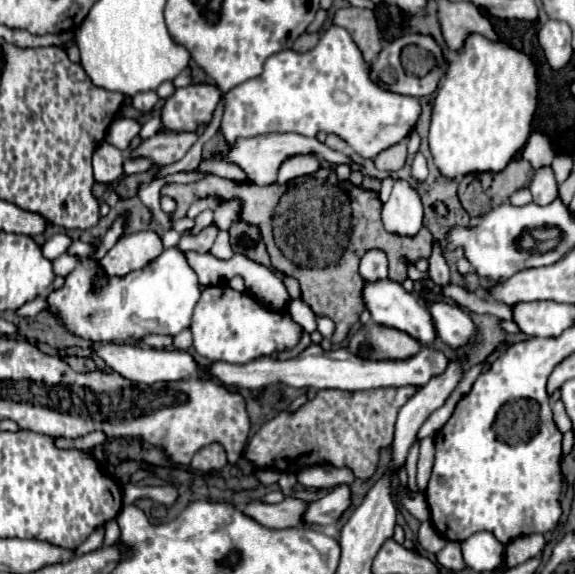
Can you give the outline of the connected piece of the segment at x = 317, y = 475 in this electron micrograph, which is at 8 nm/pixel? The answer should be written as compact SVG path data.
M320 465L310 466L297 473L297 481L305 487L327 489L340 484L351 484L355 477L349 468L325 470Z

